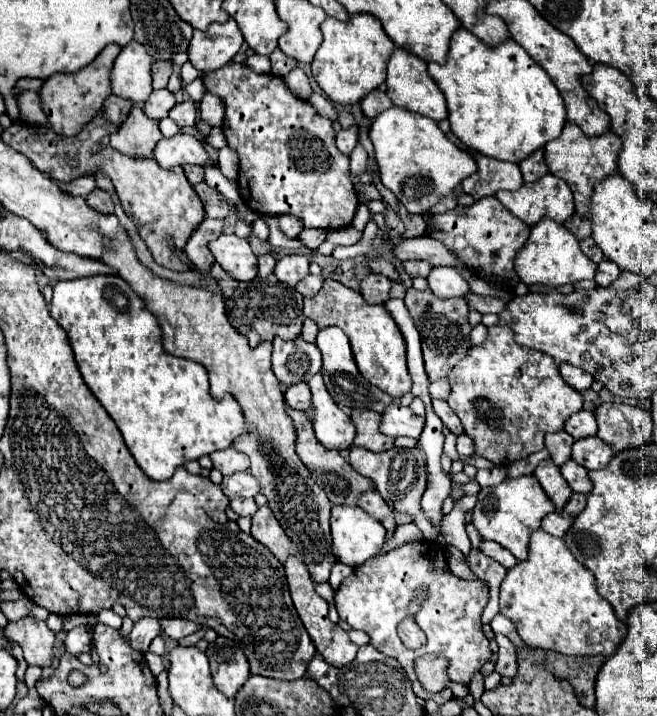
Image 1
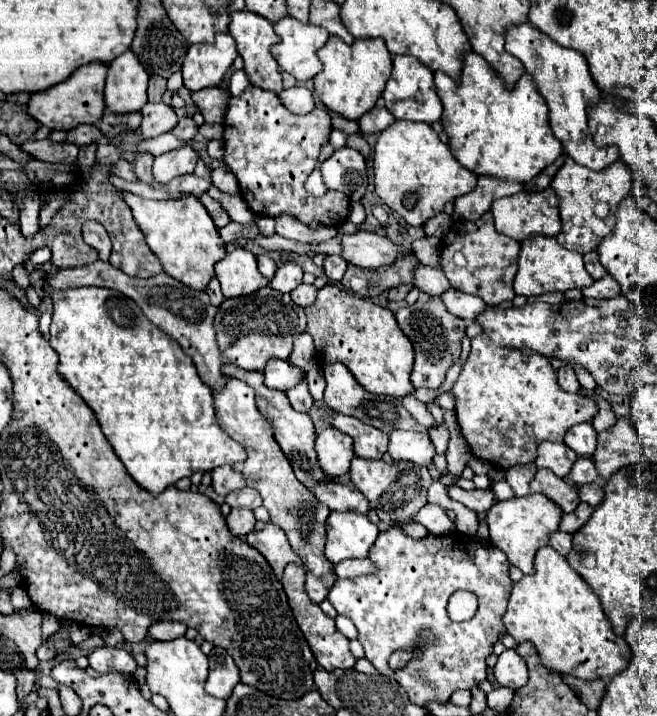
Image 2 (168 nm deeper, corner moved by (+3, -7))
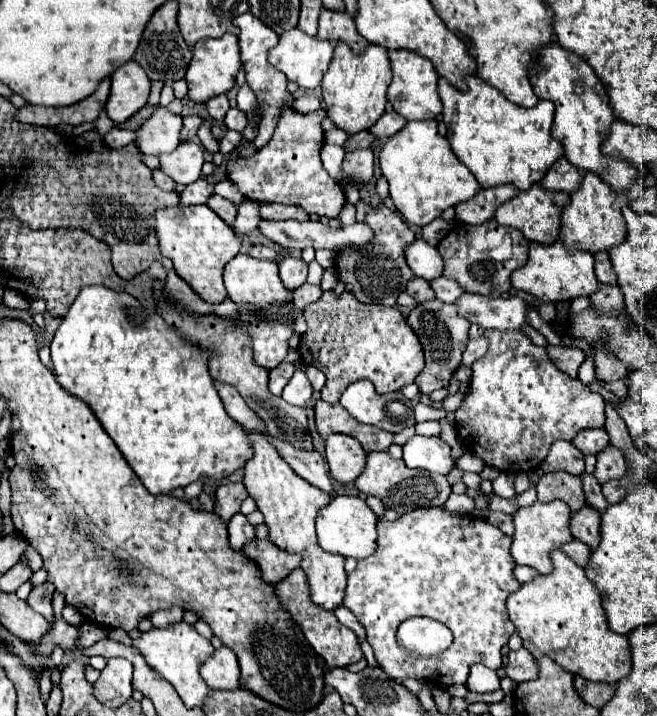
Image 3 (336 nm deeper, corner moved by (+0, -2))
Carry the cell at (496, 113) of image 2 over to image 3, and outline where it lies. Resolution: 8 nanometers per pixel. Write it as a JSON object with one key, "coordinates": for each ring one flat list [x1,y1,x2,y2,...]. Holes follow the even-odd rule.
{"coordinates":[[477,75,467,77,467,85,467,91,459,91,439,77,443,123,447,125,447,139,459,161,469,167,481,187,513,183,519,189,529,189,541,181,547,169,563,155,563,147,551,137,553,103,539,99,535,107,519,107]]}

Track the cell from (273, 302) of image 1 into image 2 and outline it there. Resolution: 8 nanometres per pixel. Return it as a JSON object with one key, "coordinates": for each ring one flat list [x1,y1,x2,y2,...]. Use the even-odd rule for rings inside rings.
{"coordinates":[[270,286,258,290,256,294,250,294,250,296,224,300,218,306,218,314,216,314,216,340,218,340,220,352,222,352,222,356,228,358,228,362,232,362,232,364,236,364,236,366,240,366,244,370,262,372,270,358,288,360,288,356,292,352,294,338,298,334,302,334,304,330,306,330,306,314,304,314,304,310,292,302,290,294,280,294,280,292,272,290]]}

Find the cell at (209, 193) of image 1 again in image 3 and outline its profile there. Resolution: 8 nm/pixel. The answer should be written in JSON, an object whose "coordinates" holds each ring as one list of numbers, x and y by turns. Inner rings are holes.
{"coordinates":[[211,195,209,201,207,201,207,205,209,205,229,227,233,225,235,215,237,215,237,207,235,207,231,201,227,201,227,199,219,197,219,195]]}

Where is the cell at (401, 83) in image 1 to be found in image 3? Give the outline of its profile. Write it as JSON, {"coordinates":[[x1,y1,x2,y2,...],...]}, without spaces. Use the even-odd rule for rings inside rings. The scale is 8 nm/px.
{"coordinates":[[397,49,389,53,391,67,393,67,393,81,387,89,387,99,393,105,393,109,409,119,435,119,441,113,441,99,437,93,437,71,431,65,431,61,425,61,425,57,417,55,409,49]]}

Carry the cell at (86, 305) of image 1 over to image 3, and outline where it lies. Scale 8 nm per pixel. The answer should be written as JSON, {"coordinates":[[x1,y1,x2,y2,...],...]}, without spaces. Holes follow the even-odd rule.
{"coordinates":[[89,285,83,287,77,295,77,299,73,301,73,305,69,307,67,315,63,317,59,329,53,335,51,341,51,359,53,359,53,369,55,369,55,377,59,381,59,385,81,397,87,405,91,405,93,413,97,415,97,419,101,421,103,429,109,433,109,437,115,441,115,445,119,447,119,451,123,453,123,457,127,459,127,463,131,465,131,469,137,473,137,477,141,479,141,483,147,487,149,493,159,495,159,493,169,493,177,487,185,487,197,479,223,479,229,473,233,473,235,469,243,467,245,461,251,457,251,447,247,443,247,431,227,415,221,397,217,395,217,389,213,387,213,379,207,371,207,355,203,351,199,351,195,345,191,345,189,341,185,343,173,327,169,327,163,317,151,309,147,309,145,305,141,305,133,295,125,293,125,291,113,291,101,285]]}

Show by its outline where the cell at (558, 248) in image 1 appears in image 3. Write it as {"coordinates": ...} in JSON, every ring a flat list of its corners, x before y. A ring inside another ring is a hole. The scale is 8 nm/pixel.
{"coordinates":[[555,241,551,245,529,245,527,263,511,275,511,283,519,291,533,293,541,301,569,301,573,297,591,295,599,287,599,281,593,271,593,255,585,251,569,251,563,241]]}

